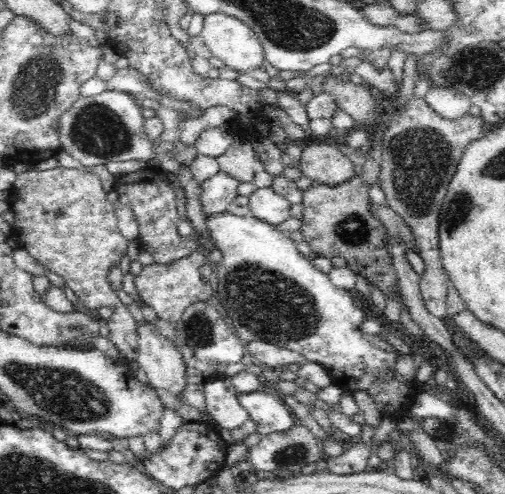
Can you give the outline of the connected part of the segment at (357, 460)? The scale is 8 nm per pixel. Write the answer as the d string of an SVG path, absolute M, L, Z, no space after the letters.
M354 440L350 449L341 452L338 456L328 456L325 459L327 471L335 475L361 473L367 469L367 460L377 448L378 445L371 444L370 441Z

